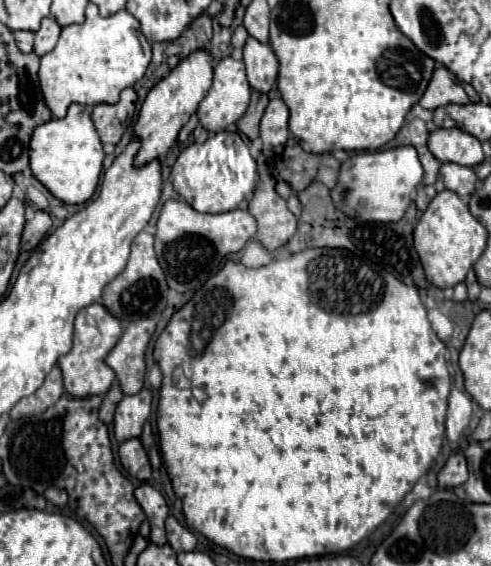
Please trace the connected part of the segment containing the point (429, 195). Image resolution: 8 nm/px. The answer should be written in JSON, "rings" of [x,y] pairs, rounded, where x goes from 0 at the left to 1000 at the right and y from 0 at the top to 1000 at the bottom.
{"rings":[[[862,329],[845,350],[845,360],[857,375],[866,375],[866,367],[874,364],[874,357],[882,353],[882,339],[878,339],[878,329]]]}

